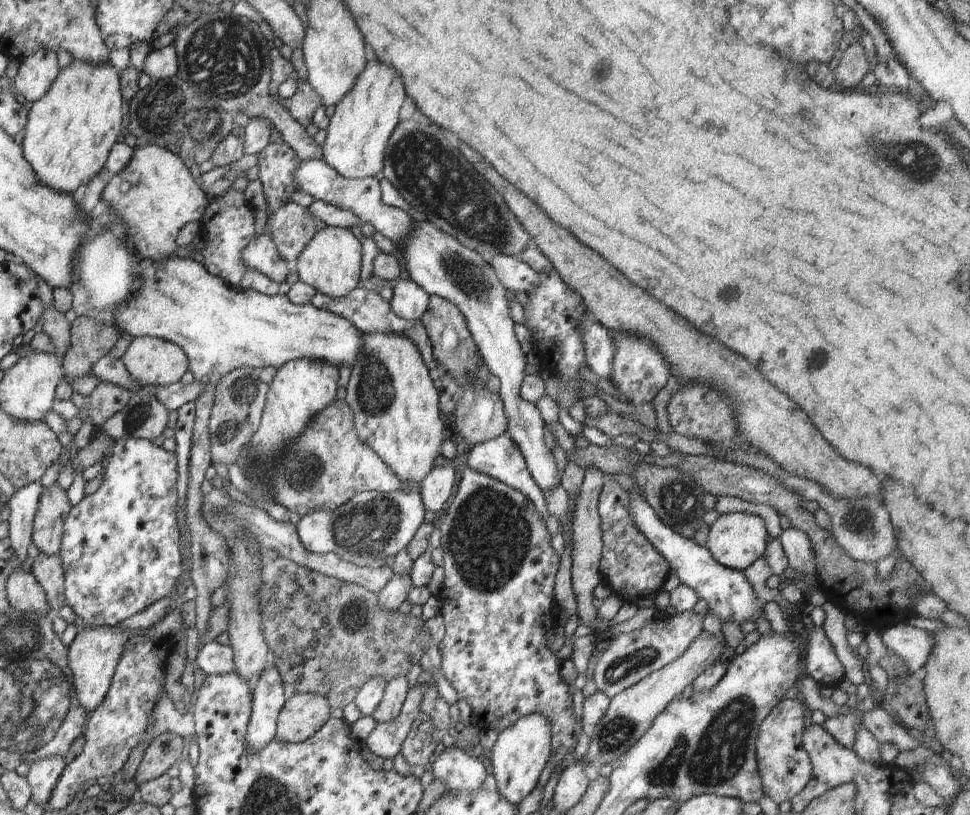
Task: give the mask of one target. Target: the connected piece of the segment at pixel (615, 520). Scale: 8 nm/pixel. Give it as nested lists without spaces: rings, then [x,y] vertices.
[[[607,476],[597,502],[603,540],[599,571],[603,578],[602,582],[610,586],[612,593],[617,594],[626,602],[629,602],[628,597],[657,596],[662,591],[664,581],[671,569],[668,561],[642,534],[637,524],[634,524],[629,511],[630,503],[629,492],[622,489],[614,478]]]

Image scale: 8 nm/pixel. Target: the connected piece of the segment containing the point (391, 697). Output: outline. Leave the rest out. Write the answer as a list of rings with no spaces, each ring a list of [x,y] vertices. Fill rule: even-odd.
[[[394,677],[387,681],[383,699],[372,713],[374,720],[378,723],[392,722],[400,714],[408,689],[406,677]]]

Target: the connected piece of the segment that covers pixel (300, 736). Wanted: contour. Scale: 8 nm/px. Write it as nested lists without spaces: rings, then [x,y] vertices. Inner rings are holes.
[[[295,692],[279,712],[275,736],[289,743],[301,743],[314,736],[329,718],[330,707],[325,696]]]

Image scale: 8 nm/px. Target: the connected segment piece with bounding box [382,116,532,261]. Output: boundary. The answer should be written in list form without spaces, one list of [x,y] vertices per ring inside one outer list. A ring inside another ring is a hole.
[[[419,116],[400,121],[387,142],[382,174],[400,196],[460,244],[475,250],[488,261],[496,255],[516,257],[531,244],[529,232],[508,208],[503,196],[450,146],[438,126]]]

